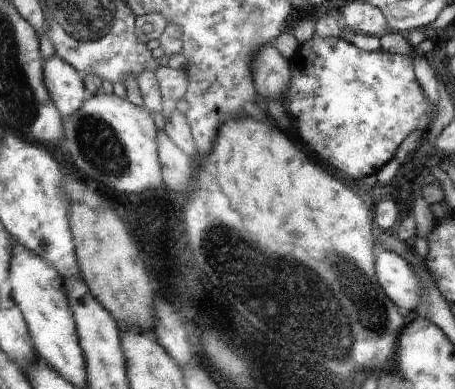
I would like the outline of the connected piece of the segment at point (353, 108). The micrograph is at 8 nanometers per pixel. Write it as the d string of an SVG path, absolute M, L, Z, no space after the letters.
M315 35L307 43L300 44L289 60L290 87L286 92L285 104L289 115L297 121L303 141L311 145L329 165L355 179L361 179L361 175L371 175L373 167L381 169L385 163L389 163L403 139L415 129L425 131L435 117L435 106L427 101L413 73L412 59L413 56L387 53L382 49L366 52L342 37L323 38Z

